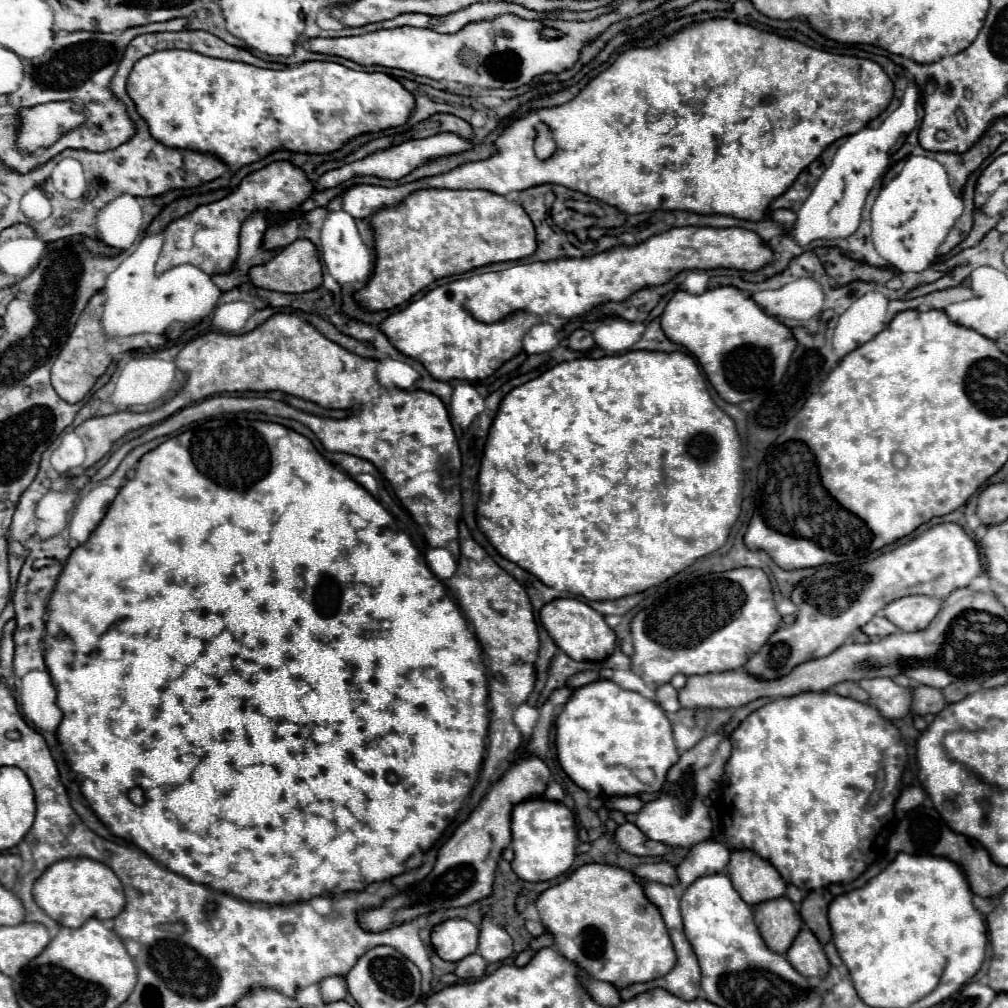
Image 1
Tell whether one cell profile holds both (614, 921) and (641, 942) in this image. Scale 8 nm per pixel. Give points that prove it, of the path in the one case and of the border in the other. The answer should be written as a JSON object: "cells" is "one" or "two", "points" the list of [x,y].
{"cells":"one","points":[[625,935]]}

